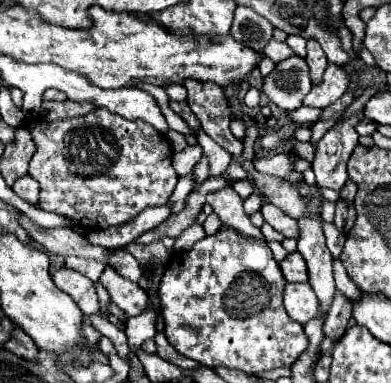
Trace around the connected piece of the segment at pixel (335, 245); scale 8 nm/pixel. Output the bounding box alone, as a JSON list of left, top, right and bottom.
[324,222,346,260]

